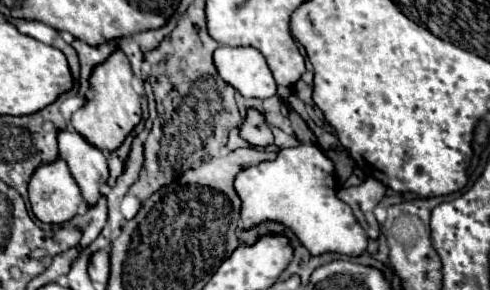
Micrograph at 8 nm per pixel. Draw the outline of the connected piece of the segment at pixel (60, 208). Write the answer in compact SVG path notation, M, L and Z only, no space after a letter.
M62 158L40 166L28 184L32 212L40 222L64 224L72 220L84 198Z

